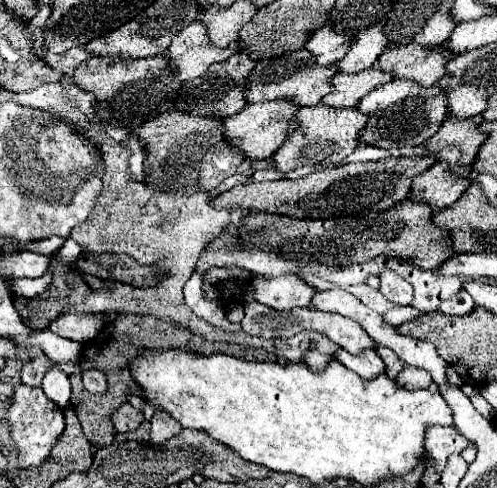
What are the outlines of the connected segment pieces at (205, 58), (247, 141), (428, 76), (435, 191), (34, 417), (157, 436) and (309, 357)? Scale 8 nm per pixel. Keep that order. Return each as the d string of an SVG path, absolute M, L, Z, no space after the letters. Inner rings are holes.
M202 22L186 26L170 44L168 56L174 64L174 76L184 82L202 76L210 64L222 62L238 52L238 46L218 48L208 38L208 28Z
M270 100L270 102L260 102L260 104L246 104L242 112L230 118L224 118L224 136L228 144L242 148L250 160L270 158L282 146L286 136L290 136L296 130L298 110L300 106L294 104L292 100Z
M410 42L406 46L390 46L374 64L380 70L394 72L396 78L410 78L420 82L422 86L434 86L442 74L446 74L446 62L454 54L442 54L442 46L418 46L416 42Z
M436 162L424 174L414 178L410 198L418 198L436 208L452 206L470 186L470 178L450 174L448 162Z
M24 384L14 386L14 396L6 414L6 422L12 428L10 438L14 440L14 450L18 452L18 468L22 466L32 468L32 466L38 466L42 460L46 460L58 434L62 434L64 430L62 410L50 398L46 398L46 394L40 388L30 388ZM16 416L22 420L22 428L24 428L22 436L16 432Z
M158 412L154 414L154 418L150 420L152 428L150 428L150 436L152 436L152 444L162 444L166 442L170 436L176 436L180 432L180 424L172 422L170 416Z
M308 350L306 354L304 354L304 360L310 364L310 368L314 370L314 372L320 372L320 368L324 366L324 362L328 362L328 360L332 360L334 356L324 356L324 354L320 354L320 352L316 352L316 350Z

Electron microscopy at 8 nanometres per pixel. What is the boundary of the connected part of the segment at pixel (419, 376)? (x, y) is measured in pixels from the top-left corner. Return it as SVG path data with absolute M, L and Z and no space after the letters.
M406 366L400 372L400 376L396 378L396 382L406 390L420 390L420 388L428 388L432 384L430 374L426 374L426 370L418 370L414 366Z

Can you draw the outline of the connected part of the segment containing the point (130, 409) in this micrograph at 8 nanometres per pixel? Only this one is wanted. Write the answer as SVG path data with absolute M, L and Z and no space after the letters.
M124 402L120 408L116 408L112 412L112 424L114 424L116 432L130 432L130 430L138 428L142 420L144 420L142 412L138 408L134 408L130 402Z

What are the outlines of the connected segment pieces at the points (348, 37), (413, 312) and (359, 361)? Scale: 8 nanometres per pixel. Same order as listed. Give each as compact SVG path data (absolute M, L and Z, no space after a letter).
M324 26L314 32L306 48L316 56L316 62L320 66L330 66L346 56L354 40L354 34L340 34L332 26Z
M398 306L398 308L392 308L384 318L386 318L388 324L400 326L400 324L404 324L404 322L414 320L416 316L420 316L420 312L418 312L416 308L412 308L412 306Z
M336 348L334 356L336 356L338 362L342 362L346 368L354 370L356 374L360 374L366 380L372 380L372 378L376 378L378 374L382 374L386 370L384 362L376 354L376 350L364 350L362 354L354 356L354 354L350 354L350 352L342 350L342 348Z

